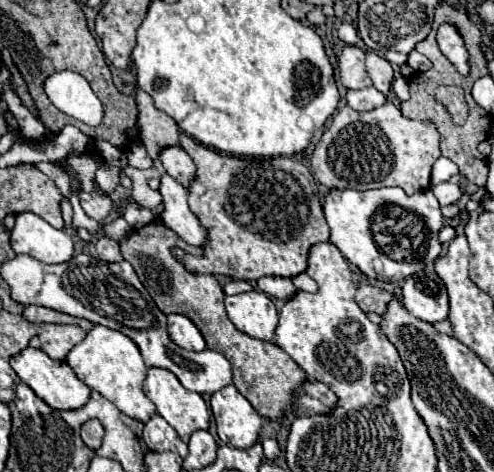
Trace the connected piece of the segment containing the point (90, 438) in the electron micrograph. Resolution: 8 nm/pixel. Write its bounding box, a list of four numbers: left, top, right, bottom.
[80,419,104,451]

